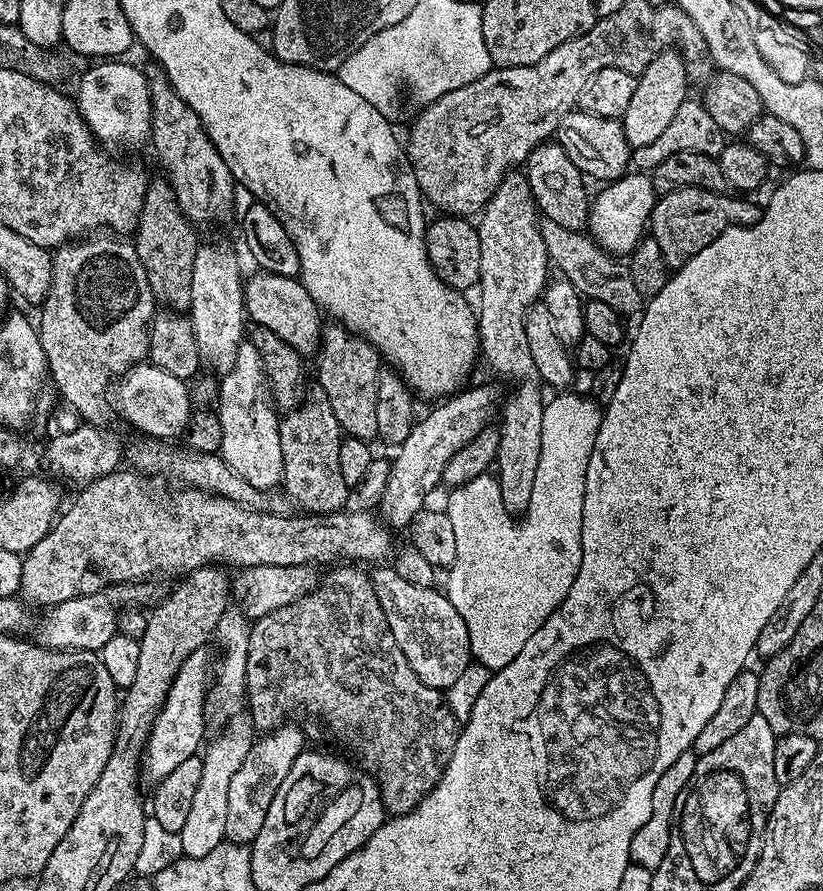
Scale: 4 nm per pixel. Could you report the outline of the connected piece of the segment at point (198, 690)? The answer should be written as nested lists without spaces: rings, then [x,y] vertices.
[[[205,649],[192,652],[190,658],[182,664],[171,686],[167,700],[156,716],[155,722],[152,724],[151,734],[148,736],[148,745],[145,748],[145,756],[142,761],[143,775],[146,780],[150,779],[150,782],[157,782],[164,779],[177,766],[185,762],[186,759],[197,755],[203,745],[204,732],[206,726],[208,727],[207,693],[210,684],[209,667],[207,670],[203,666],[206,662],[206,653],[207,651]]]

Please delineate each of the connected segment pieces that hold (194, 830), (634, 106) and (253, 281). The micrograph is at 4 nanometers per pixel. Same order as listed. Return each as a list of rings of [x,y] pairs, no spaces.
[[[247,714],[229,716],[219,732],[220,736],[213,738],[212,745],[209,746],[208,744],[203,749],[202,776],[194,793],[194,800],[191,803],[186,824],[182,826],[179,832],[182,838],[183,855],[190,860],[202,858],[206,854],[210,854],[210,850],[214,850],[219,844],[225,843],[226,794],[230,790],[230,782],[234,779],[234,773],[238,771],[238,766],[242,766],[246,754],[250,754],[254,743],[252,717]]]
[[[676,50],[658,54],[654,62],[650,62],[650,66],[640,72],[636,77],[634,95],[630,97],[630,106],[626,106],[620,120],[629,145],[633,148],[646,146],[666,130],[667,124],[678,111],[678,106],[682,106],[682,102],[689,99],[688,80],[690,81],[688,66]]]
[[[263,270],[253,273],[252,277],[247,277],[244,286],[244,310],[247,319],[252,324],[266,326],[266,330],[274,330],[274,334],[278,334],[278,338],[282,338],[286,346],[299,352],[301,357],[311,357],[320,346],[322,309],[316,305],[314,298],[310,298],[306,286],[297,277]]]

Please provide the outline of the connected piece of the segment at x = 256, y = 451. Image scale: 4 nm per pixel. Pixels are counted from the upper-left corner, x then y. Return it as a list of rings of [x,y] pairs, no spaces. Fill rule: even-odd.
[[[247,342],[239,344],[228,371],[218,380],[218,415],[222,424],[222,446],[218,455],[250,486],[265,490],[279,489],[284,479],[282,462],[281,417],[276,416],[277,401],[268,387],[268,376],[258,358],[258,350]]]

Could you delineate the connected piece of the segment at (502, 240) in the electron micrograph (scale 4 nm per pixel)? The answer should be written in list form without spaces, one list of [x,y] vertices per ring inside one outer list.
[[[509,171],[501,180],[495,194],[479,213],[478,231],[482,246],[482,270],[478,285],[480,348],[489,366],[512,383],[512,389],[505,400],[503,397],[499,409],[500,437],[494,475],[502,490],[502,502],[506,510],[523,514],[528,509],[530,493],[534,491],[538,454],[542,454],[542,414],[546,403],[546,396],[540,393],[542,381],[535,369],[533,355],[530,354],[524,316],[541,297],[550,276],[550,261],[540,233],[536,201],[532,199],[528,177],[523,171]]]

